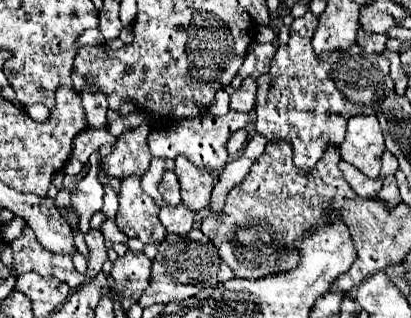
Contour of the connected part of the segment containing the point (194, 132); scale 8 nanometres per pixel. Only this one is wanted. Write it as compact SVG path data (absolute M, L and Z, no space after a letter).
M231 110L227 116L211 116L211 114L203 114L201 118L185 118L179 120L175 124L169 126L161 126L155 128L149 136L149 150L155 158L177 158L177 156L185 156L189 158L195 166L207 168L207 170L219 170L227 164L227 154L225 154L225 146L229 136L239 130L245 128L251 122L251 114L239 114L235 110Z

